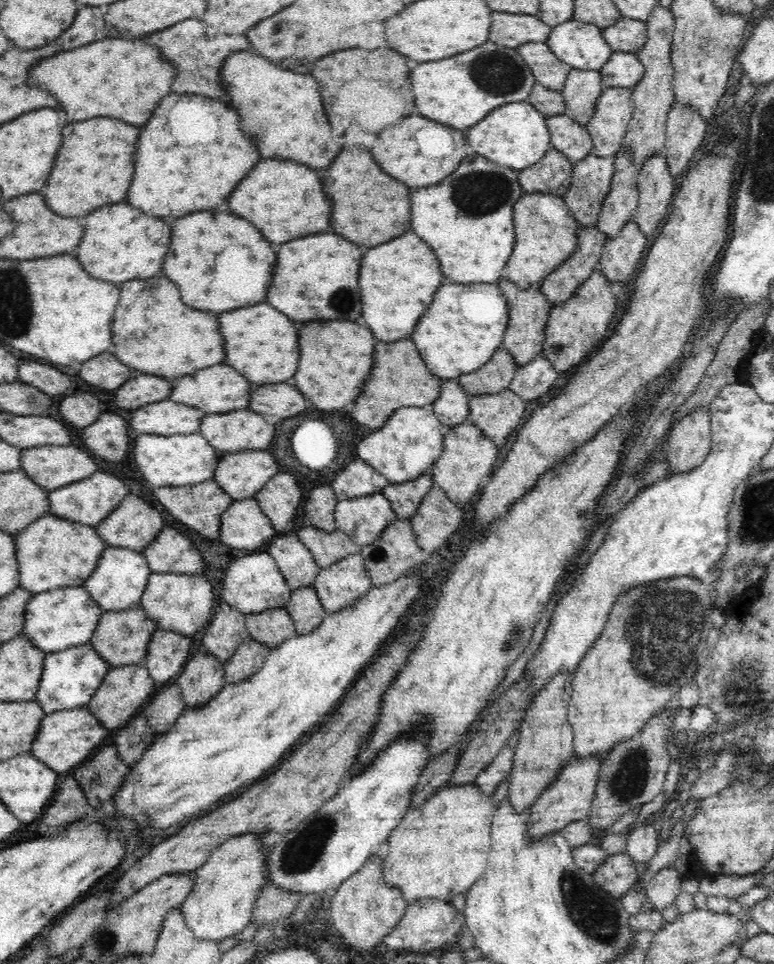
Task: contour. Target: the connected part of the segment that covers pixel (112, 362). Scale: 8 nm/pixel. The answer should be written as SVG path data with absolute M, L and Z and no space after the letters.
M102 352L76 367L82 380L107 391L116 390L122 386L132 374L132 368L118 362L118 358L114 358L114 354L110 352Z

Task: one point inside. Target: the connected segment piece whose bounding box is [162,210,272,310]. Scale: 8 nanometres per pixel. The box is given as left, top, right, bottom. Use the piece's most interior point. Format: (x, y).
(197, 239)

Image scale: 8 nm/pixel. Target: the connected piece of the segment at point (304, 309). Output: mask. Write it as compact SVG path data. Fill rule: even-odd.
M316 234L286 242L278 250L278 264L274 268L268 304L272 304L295 322L296 320L361 322L362 295L358 288L360 262L362 262L360 248L336 234Z

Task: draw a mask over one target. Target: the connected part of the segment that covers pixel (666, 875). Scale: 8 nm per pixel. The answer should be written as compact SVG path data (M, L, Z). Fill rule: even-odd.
M673 866L659 870L645 886L649 908L662 911L674 904L678 894L682 892L682 876Z

